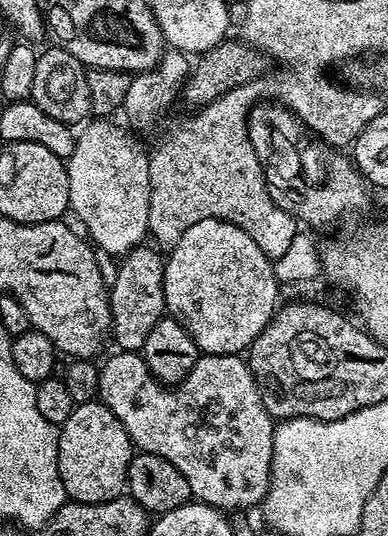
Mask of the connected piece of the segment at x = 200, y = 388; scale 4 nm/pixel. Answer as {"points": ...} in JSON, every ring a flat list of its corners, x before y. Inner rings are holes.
{"points":[[117,350,115,354,99,364,98,399,107,405,114,417,118,417,118,421,122,421,133,444,143,453,166,457,166,461,190,481,192,494,199,502,224,513,240,513,243,507,259,508,268,492,272,472,274,420,262,405,247,362,240,355,201,354,194,369,190,369,181,383,162,385,150,373,143,354,123,350]]}

